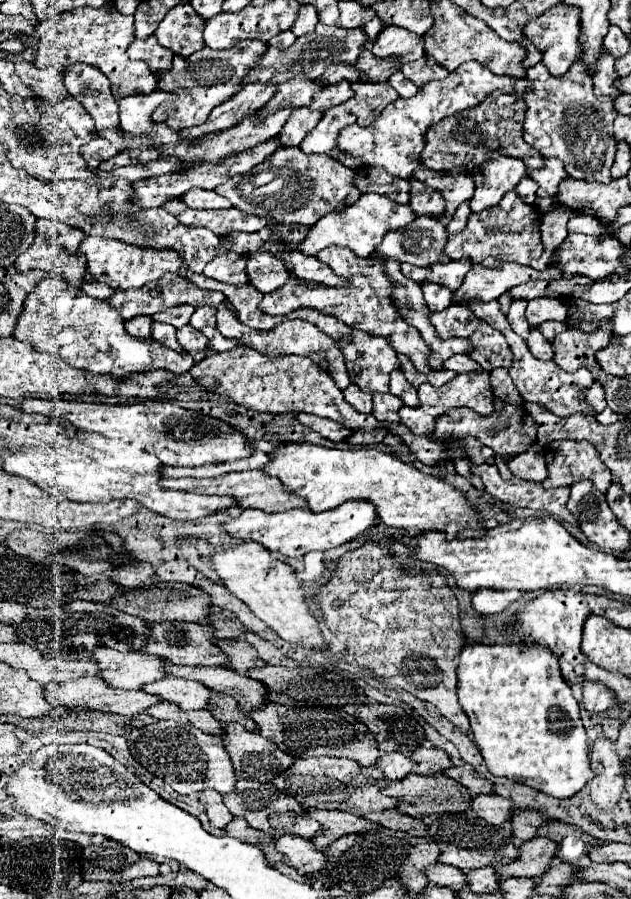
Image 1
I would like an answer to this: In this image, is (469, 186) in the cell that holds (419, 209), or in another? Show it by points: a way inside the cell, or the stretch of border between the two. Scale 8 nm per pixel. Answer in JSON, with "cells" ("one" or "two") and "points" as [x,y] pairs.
{"cells":"two","points":[[410,179],[416,179],[418,182],[425,183],[425,185],[441,193],[443,199],[445,199],[445,215],[437,219]]}

